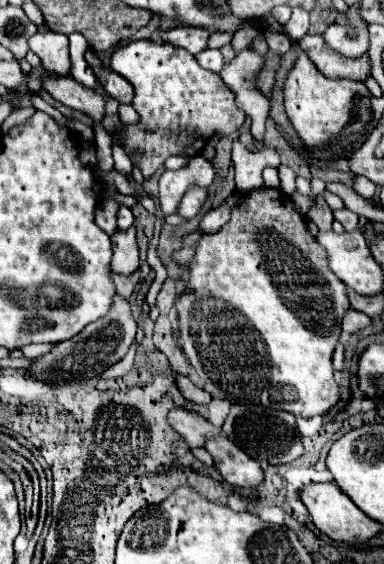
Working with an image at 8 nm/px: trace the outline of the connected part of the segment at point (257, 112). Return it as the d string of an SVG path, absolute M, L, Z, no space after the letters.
M252 49L240 51L224 71L220 71L222 81L232 89L236 95L236 105L252 119L252 135L262 141L264 135L264 121L270 111L270 101L258 89L258 73L264 67L264 57Z

